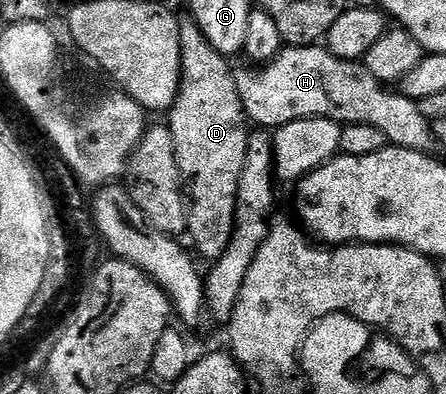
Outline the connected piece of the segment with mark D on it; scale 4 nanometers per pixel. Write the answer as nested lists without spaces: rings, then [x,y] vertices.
[[[193,18],[181,20],[182,76],[176,101],[168,107],[168,126],[172,145],[176,145],[178,168],[183,176],[189,177],[188,239],[194,242],[195,249],[206,261],[221,257],[234,232],[240,173],[244,173],[244,157],[251,132],[240,97],[238,76],[235,68],[230,68],[230,63],[231,60],[220,54],[208,37],[204,37]]]

